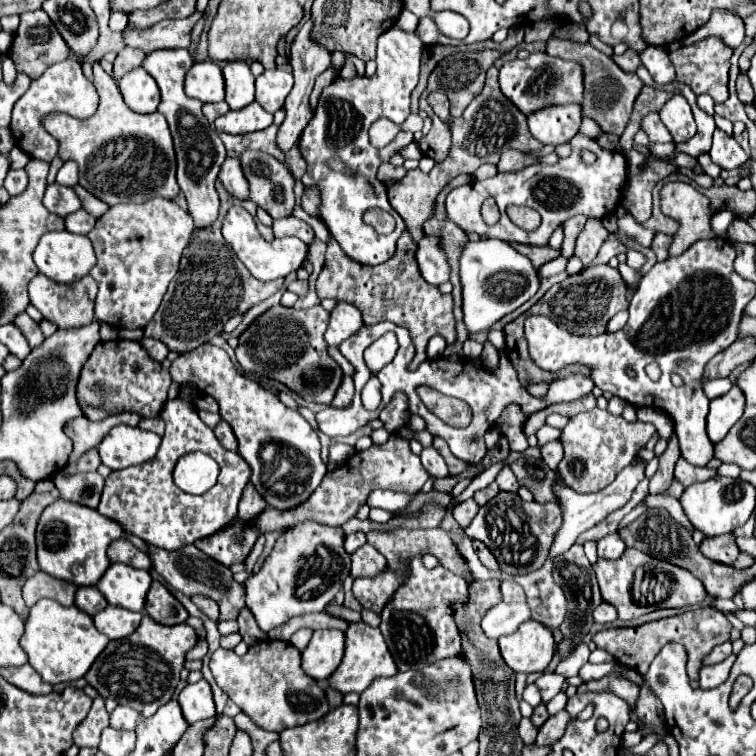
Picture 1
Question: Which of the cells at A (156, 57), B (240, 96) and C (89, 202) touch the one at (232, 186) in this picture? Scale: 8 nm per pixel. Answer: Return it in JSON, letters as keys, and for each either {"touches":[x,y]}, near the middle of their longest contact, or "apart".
{"A":{"touches":[220,168]},"B":"apart","C":"apart"}

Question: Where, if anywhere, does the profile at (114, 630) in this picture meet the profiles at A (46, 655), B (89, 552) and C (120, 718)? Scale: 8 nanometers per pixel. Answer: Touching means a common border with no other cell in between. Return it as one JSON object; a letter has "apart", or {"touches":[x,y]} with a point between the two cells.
{"A":{"touches":[99,630]},"B":"apart","C":"apart"}

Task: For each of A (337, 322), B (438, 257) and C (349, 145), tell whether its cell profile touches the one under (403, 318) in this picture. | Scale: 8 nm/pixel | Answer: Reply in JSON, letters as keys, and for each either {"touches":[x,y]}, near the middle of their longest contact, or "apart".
{"A":{"touches":[355,307]},"B":{"touches":[419,269]},"C":{"touches":[355,259]}}

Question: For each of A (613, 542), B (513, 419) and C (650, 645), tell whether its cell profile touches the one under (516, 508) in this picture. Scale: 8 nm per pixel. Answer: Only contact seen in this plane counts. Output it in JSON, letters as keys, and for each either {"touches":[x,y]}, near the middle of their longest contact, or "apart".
{"A":"apart","B":"apart","C":"apart"}

